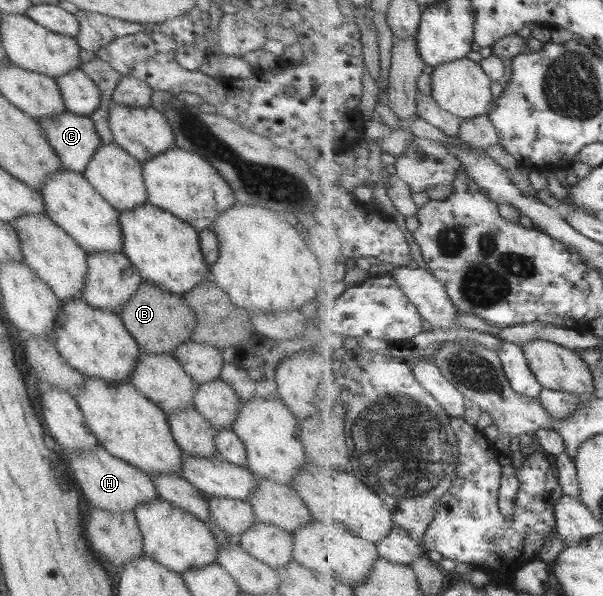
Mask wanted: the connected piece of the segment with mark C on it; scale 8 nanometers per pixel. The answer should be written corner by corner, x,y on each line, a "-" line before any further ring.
65,110
59,115
53,115
53,117
37,119
37,124
43,128
43,135
59,158
59,163
63,164
64,169
75,173
82,173
88,159
91,159
95,149
102,143
93,127
93,120
88,116
75,115
75,113

